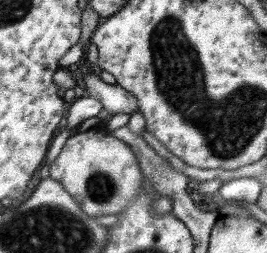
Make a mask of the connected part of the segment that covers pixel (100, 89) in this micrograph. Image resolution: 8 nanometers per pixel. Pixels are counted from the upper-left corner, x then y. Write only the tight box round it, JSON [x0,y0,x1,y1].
[84,72,139,116]

